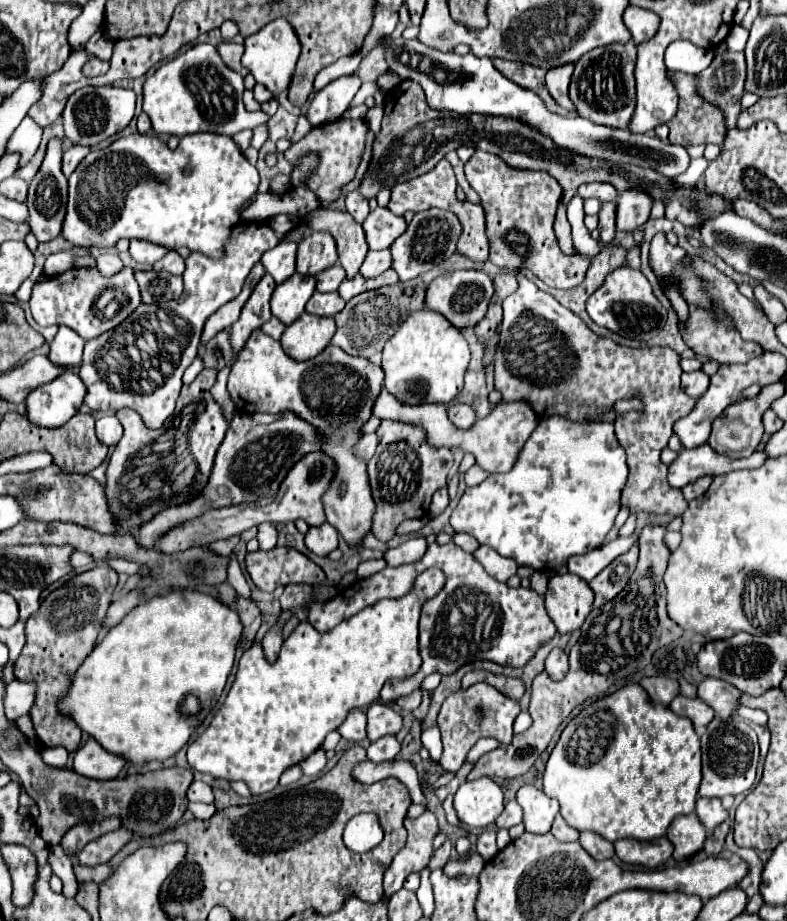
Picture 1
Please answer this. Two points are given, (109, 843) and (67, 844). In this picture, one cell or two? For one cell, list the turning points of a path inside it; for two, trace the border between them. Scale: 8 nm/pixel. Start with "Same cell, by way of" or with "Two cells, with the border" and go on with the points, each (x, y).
Two cells, with the border (79, 863), (78, 854), (86, 847), (86, 844), (121, 827)

